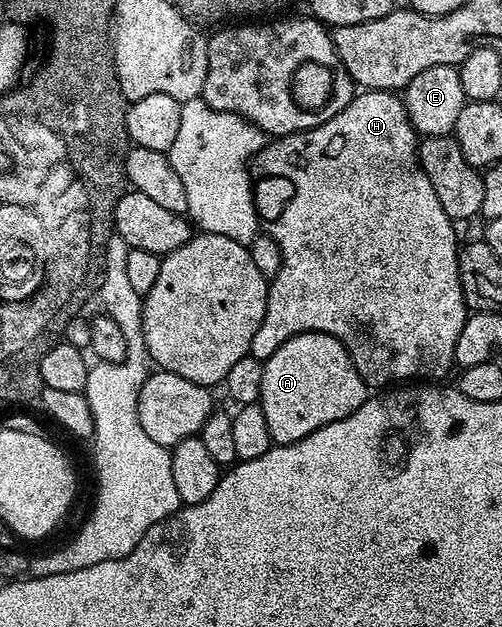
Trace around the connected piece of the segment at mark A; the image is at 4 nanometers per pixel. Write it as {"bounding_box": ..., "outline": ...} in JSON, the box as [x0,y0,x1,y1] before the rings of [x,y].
{"bounding_box":[260,332,368,446],"outline":[[[308,332],[289,338],[270,358],[262,362],[262,397],[260,405],[264,412],[264,420],[268,420],[270,441],[275,446],[287,446],[312,432],[316,428],[324,428],[324,424],[332,424],[336,420],[344,420],[368,397],[366,379],[360,376],[352,356],[346,351],[346,346],[327,334]]]}

